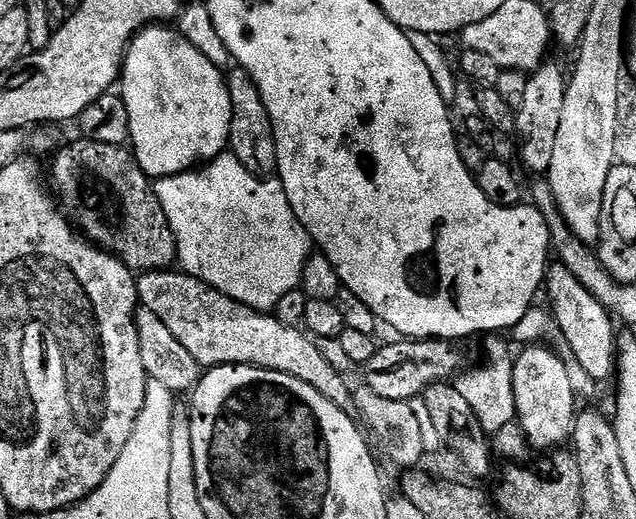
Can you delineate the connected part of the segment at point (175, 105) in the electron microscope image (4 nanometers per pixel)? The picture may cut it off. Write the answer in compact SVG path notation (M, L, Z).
M148 27L143 32L135 36L134 41L127 47L127 56L123 58L123 71L121 74L121 96L125 103L125 111L129 111L129 138L130 148L135 154L135 162L147 172L147 176L152 179L160 177L172 177L178 173L186 173L210 163L216 157L224 156L231 139L231 96L227 90L227 82L220 69L215 67L201 52L187 42L182 34L171 27Z

